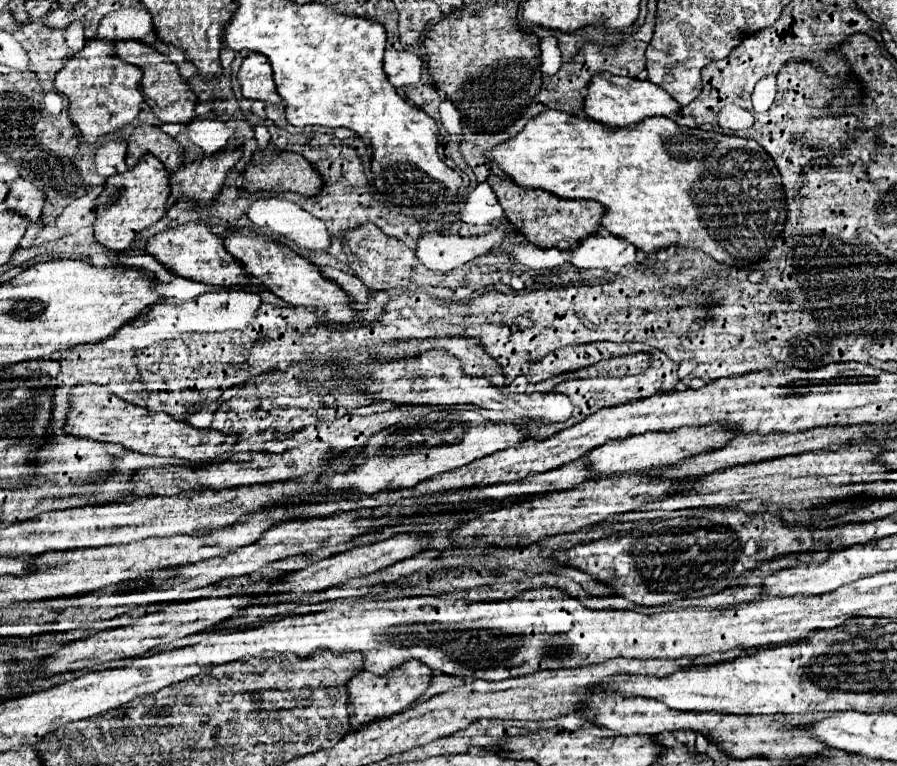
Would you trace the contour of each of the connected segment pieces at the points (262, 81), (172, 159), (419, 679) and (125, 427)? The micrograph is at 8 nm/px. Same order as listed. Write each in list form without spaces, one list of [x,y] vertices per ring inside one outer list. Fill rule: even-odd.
[[[256,52],[248,54],[240,66],[238,82],[242,86],[242,94],[248,100],[264,100],[278,104],[280,94],[276,92],[274,80],[272,80],[272,68],[268,64],[266,56],[260,56]]]
[[[140,124],[128,138],[126,164],[128,168],[134,168],[142,156],[150,154],[156,156],[168,172],[172,172],[182,166],[182,152],[182,146],[174,138],[166,136],[158,126]]]
[[[408,660],[408,662],[392,668],[384,676],[360,672],[348,682],[348,702],[354,706],[354,708],[350,708],[350,712],[358,714],[360,724],[398,714],[404,708],[408,708],[412,702],[416,702],[426,692],[430,682],[432,682],[432,670],[426,664],[422,664],[420,660]]]
[[[82,384],[72,390],[70,412],[68,412],[64,428],[66,432],[74,436],[92,438],[98,442],[114,442],[140,454],[174,456],[174,458],[184,458],[192,462],[214,460],[222,456],[224,452],[228,452],[232,444],[238,440],[238,434],[222,434],[218,430],[200,430],[190,426],[186,420],[176,420],[174,416],[166,412],[154,414],[142,406],[122,400],[116,394],[106,392],[104,386],[98,386],[98,384]]]

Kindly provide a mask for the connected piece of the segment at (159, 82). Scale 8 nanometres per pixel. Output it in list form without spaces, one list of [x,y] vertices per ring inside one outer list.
[[[124,40],[124,42],[114,42],[114,50],[120,56],[120,60],[140,66],[144,70],[142,76],[142,92],[144,96],[152,102],[150,108],[152,112],[162,120],[162,122],[190,122],[196,114],[194,114],[194,106],[196,106],[196,96],[194,92],[182,82],[178,66],[174,62],[170,62],[164,54],[160,54],[154,46],[148,46],[144,42],[136,42],[136,40]]]

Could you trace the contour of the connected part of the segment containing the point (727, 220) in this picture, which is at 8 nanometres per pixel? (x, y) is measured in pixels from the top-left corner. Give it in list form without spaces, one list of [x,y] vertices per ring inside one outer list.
[[[546,110],[540,116],[532,118],[526,128],[506,140],[504,144],[496,146],[494,150],[488,152],[488,158],[498,164],[502,168],[504,174],[508,174],[512,180],[516,180],[516,184],[524,186],[524,188],[544,188],[560,198],[588,198],[588,200],[596,200],[600,202],[606,212],[604,212],[604,228],[620,238],[628,238],[630,244],[634,244],[636,248],[644,250],[644,252],[658,252],[662,248],[668,246],[680,246],[686,250],[702,250],[706,254],[710,254],[714,260],[724,262],[728,266],[734,268],[758,268],[758,264],[764,260],[764,256],[770,252],[772,244],[776,242],[776,238],[780,236],[780,232],[784,230],[784,224],[788,220],[788,200],[786,200],[786,192],[782,186],[782,176],[772,160],[772,156],[758,146],[756,140],[746,140],[746,138],[738,138],[738,136],[726,136],[726,134],[716,134],[716,132],[706,132],[700,128],[688,128],[688,126],[678,126],[674,120],[664,118],[664,116],[652,116],[642,120],[636,126],[628,126],[628,128],[612,128],[606,126],[602,122],[590,120],[590,118],[578,118],[566,112],[556,112],[556,110]]]

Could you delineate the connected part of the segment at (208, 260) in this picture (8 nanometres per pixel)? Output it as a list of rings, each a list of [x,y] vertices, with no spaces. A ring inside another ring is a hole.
[[[196,220],[176,228],[168,228],[148,240],[146,252],[152,254],[164,266],[168,266],[176,276],[182,276],[182,278],[190,278],[190,280],[214,284],[214,286],[226,286],[226,288],[250,284],[248,274],[244,274],[244,266],[230,256],[230,252],[224,248],[224,238],[214,234],[210,230],[210,224],[206,222]]]

